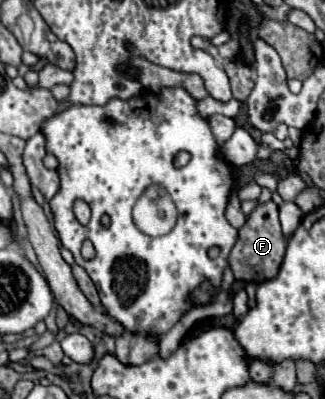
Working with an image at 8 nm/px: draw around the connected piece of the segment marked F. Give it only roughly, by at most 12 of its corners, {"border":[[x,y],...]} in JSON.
{"border":[[275,201],[259,203],[229,253],[237,281],[275,279],[285,239]]}

